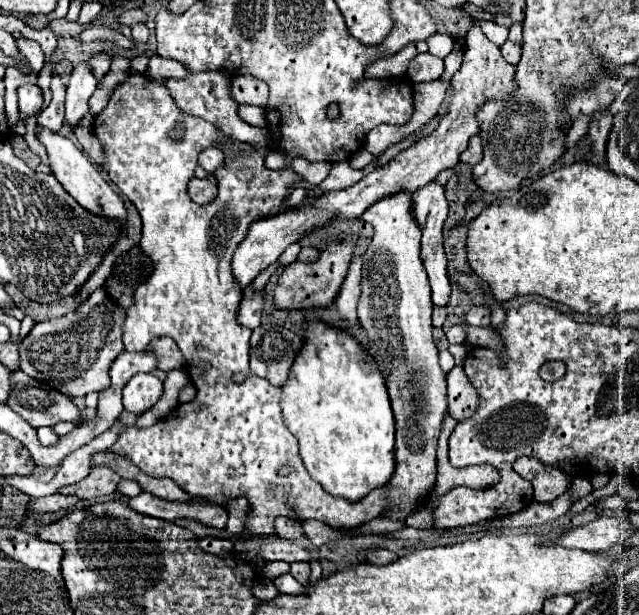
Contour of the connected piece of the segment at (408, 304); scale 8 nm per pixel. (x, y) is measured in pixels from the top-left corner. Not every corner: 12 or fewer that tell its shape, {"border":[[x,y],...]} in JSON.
{"border":[[410,192],[360,216],[360,324],[396,418],[390,508],[436,482],[446,376]]}

